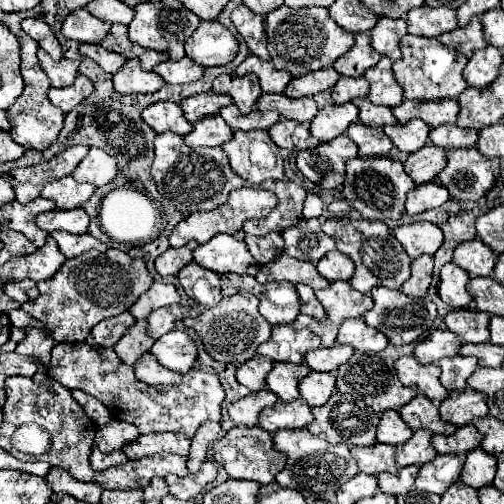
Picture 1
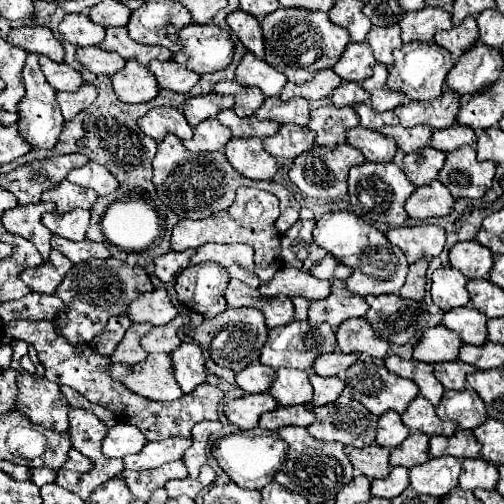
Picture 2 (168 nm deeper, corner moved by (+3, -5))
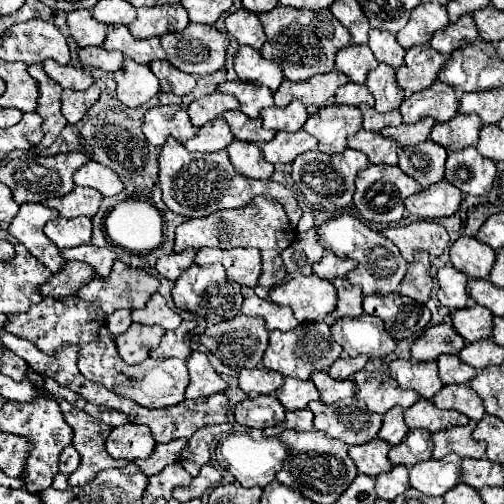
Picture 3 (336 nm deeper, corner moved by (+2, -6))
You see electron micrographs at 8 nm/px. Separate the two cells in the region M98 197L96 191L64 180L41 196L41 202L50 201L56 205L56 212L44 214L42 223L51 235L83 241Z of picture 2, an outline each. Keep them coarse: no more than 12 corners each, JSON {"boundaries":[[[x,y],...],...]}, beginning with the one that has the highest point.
{"boundaries":[[[64,180],[44,192],[41,202],[56,212],[93,210],[96,191]],[[91,211],[50,212],[42,223],[51,235],[86,238]]]}

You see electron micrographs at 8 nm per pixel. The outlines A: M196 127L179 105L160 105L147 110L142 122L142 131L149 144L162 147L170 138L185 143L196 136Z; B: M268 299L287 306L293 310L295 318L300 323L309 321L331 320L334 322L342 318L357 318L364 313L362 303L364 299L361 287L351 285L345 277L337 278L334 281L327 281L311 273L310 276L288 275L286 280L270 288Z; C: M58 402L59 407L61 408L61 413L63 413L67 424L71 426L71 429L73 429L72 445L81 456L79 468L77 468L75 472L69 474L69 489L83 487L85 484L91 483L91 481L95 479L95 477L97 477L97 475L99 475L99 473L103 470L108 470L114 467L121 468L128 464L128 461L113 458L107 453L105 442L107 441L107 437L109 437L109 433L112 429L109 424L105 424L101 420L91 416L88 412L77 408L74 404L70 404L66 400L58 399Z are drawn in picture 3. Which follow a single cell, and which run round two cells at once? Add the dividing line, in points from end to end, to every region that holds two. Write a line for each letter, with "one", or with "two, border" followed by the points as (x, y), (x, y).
A: one
B: two, border (332, 281), (336, 293), (336, 301), (333, 309), (327, 315), (328, 317)
C: one

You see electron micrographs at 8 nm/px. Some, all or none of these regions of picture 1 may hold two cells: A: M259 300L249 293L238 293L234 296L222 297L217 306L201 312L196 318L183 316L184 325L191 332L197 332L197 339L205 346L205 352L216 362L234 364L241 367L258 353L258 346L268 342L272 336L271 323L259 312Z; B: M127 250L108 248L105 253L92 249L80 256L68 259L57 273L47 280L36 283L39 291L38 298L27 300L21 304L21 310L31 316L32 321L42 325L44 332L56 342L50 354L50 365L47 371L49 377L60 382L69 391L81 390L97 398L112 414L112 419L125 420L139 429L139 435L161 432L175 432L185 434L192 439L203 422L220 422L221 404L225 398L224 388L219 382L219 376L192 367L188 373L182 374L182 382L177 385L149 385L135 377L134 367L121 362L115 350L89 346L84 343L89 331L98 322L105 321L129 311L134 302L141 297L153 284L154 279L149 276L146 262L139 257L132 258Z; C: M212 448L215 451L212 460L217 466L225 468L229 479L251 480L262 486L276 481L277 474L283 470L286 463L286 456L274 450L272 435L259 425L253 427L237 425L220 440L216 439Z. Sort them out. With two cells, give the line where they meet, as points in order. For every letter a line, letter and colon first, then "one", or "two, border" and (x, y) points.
A: one
B: two, border (56, 343), (63, 341), (83, 343)
C: one

